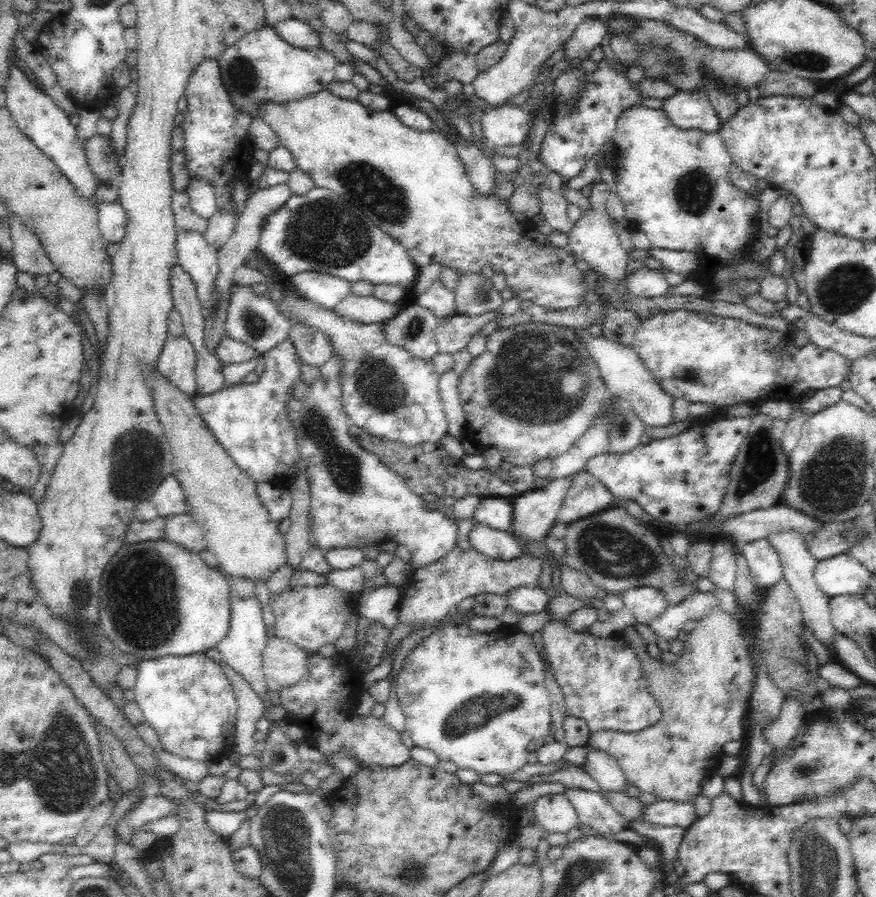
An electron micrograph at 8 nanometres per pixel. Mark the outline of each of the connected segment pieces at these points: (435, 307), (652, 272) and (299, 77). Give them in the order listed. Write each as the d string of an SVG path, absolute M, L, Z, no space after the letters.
M440 277L413 300L432 311L438 320L456 313L455 294L448 287L442 285Z
M645 264L635 272L627 274L625 281L629 294L644 298L666 295L669 287L662 270L649 268Z
M271 26L247 32L218 58L220 77L228 89L232 105L250 113L252 117L259 116L257 110L266 101L285 103L328 88L335 80L336 65L332 52L321 46L309 49L292 46Z

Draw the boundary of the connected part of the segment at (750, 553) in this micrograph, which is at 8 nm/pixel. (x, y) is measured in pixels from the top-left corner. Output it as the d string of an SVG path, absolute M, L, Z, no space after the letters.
M765 538L738 544L746 557L751 577L760 588L775 585L783 577L783 566L776 549Z

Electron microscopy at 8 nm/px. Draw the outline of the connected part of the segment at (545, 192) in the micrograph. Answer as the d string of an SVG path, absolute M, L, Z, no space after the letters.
M539 184L536 186L536 193L541 205L541 214L546 219L546 222L556 232L562 234L570 234L572 230L572 222L566 216L566 209L569 202L559 191L551 191L548 186Z

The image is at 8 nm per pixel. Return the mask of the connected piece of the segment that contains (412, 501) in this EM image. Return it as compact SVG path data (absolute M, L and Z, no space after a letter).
M320 375L307 384L300 377L292 388L292 398L286 404L287 419L295 426L298 452L302 459L301 467L304 468L310 489L311 507L307 522L310 543L324 553L332 548L360 549L372 543L382 543L385 538L387 540L391 538L410 551L407 572L411 574L418 568L436 562L455 547L458 540L456 518L447 518L446 514L442 514L438 509L426 509L427 502L421 495L410 492L402 477L382 464L376 454L368 452L352 439L352 435L348 432L351 423L341 402L340 378L338 375L334 379L324 380Z

